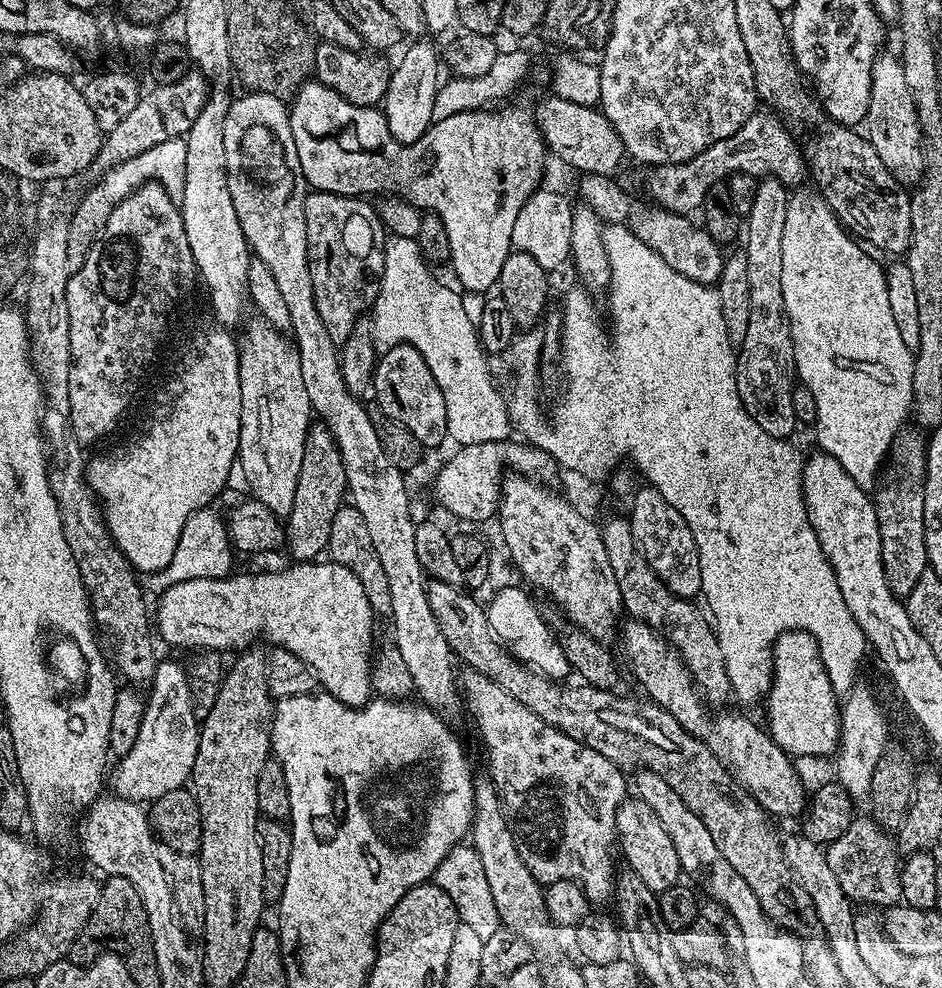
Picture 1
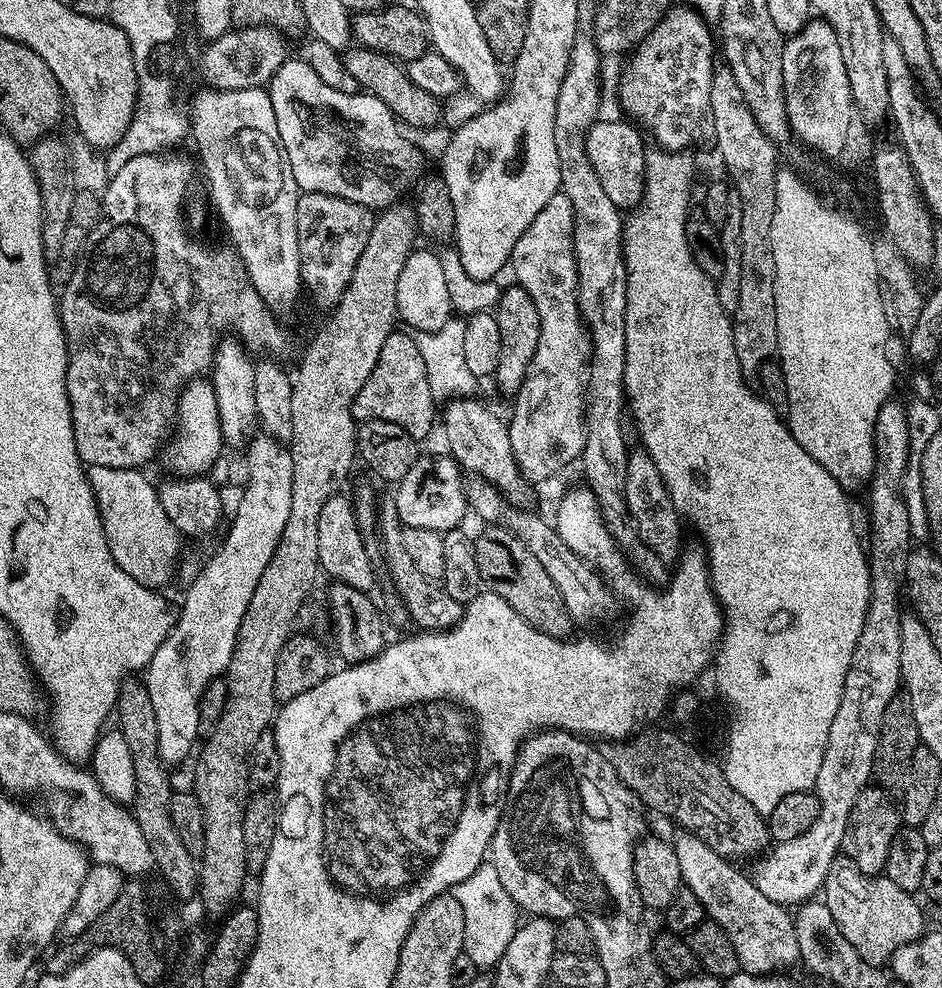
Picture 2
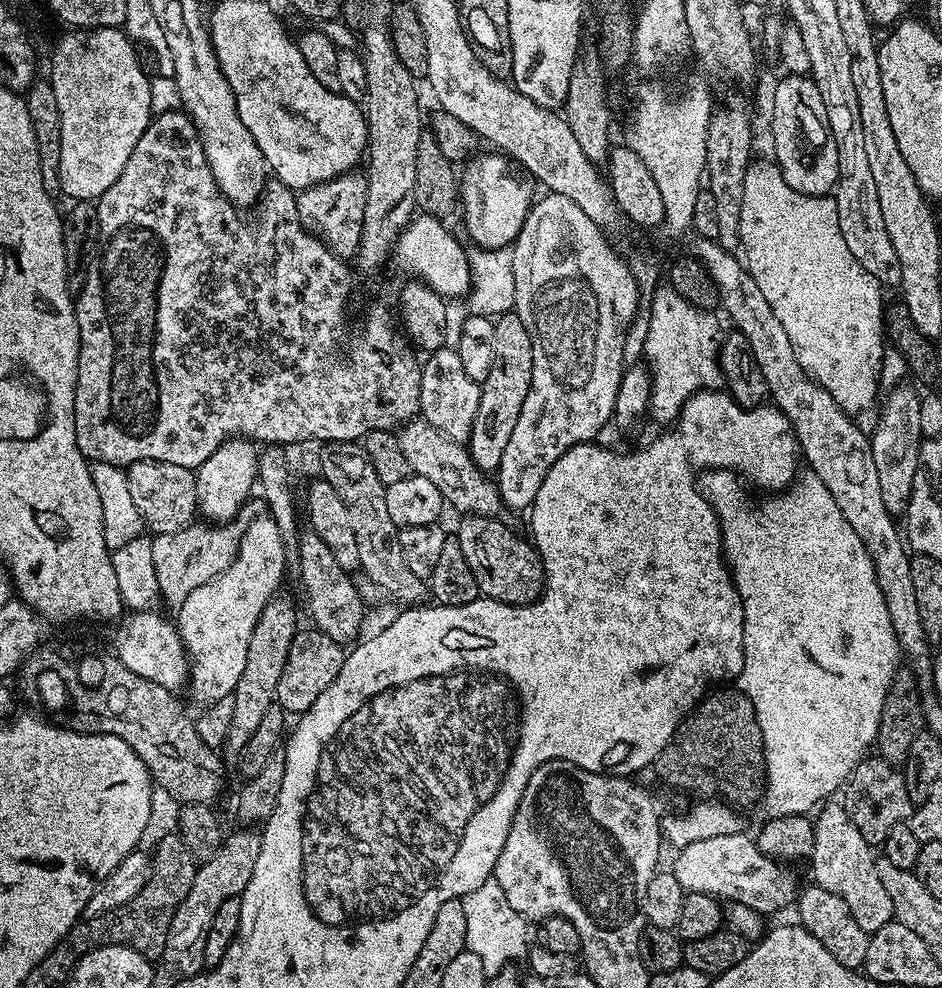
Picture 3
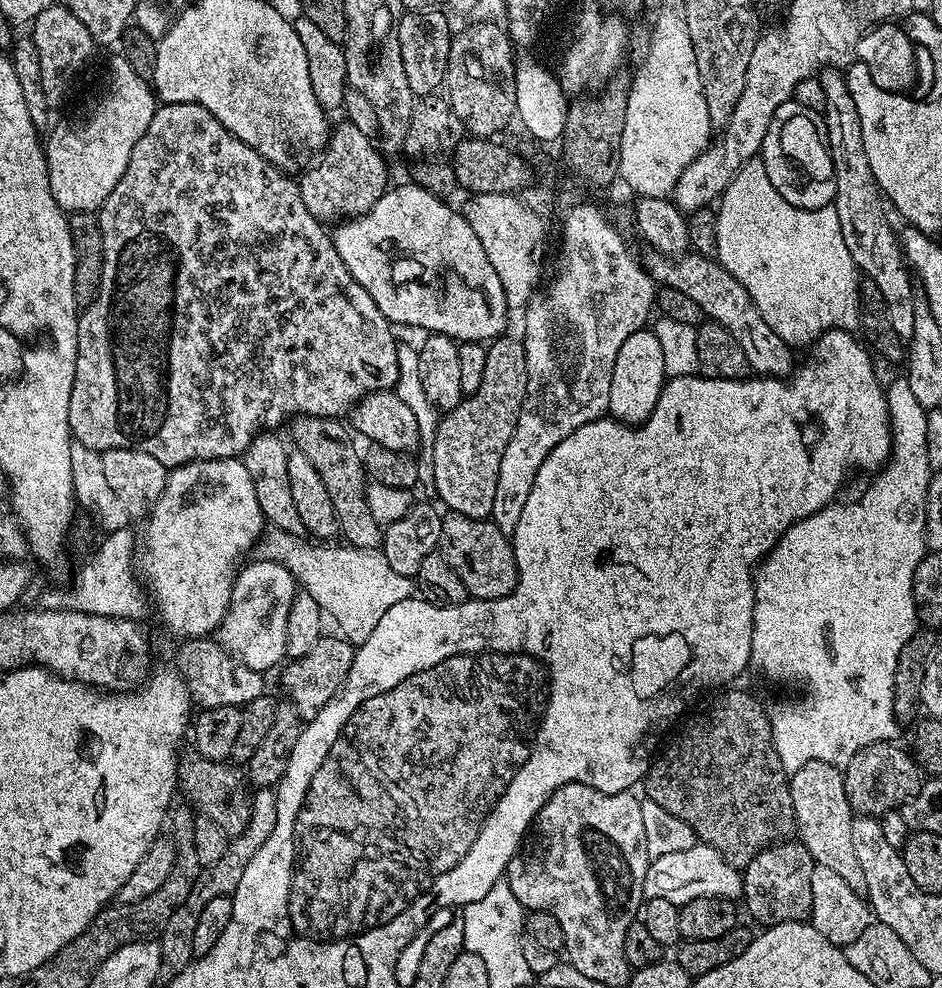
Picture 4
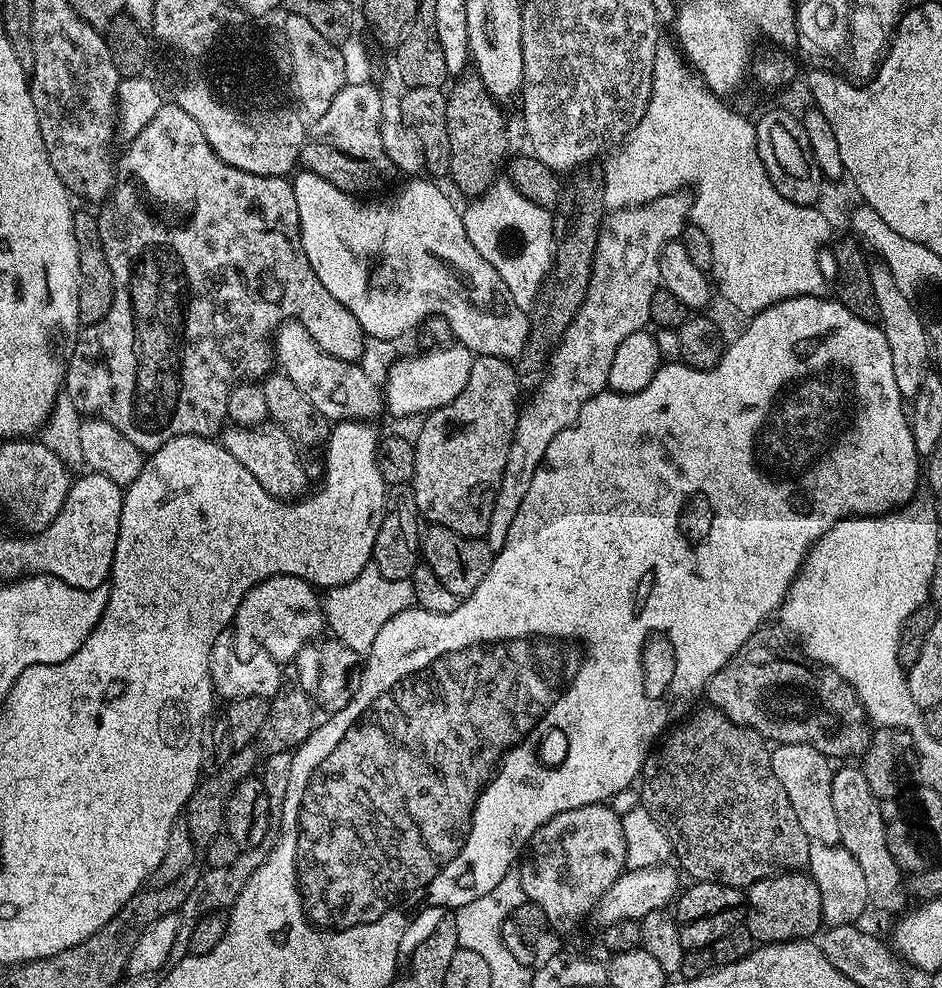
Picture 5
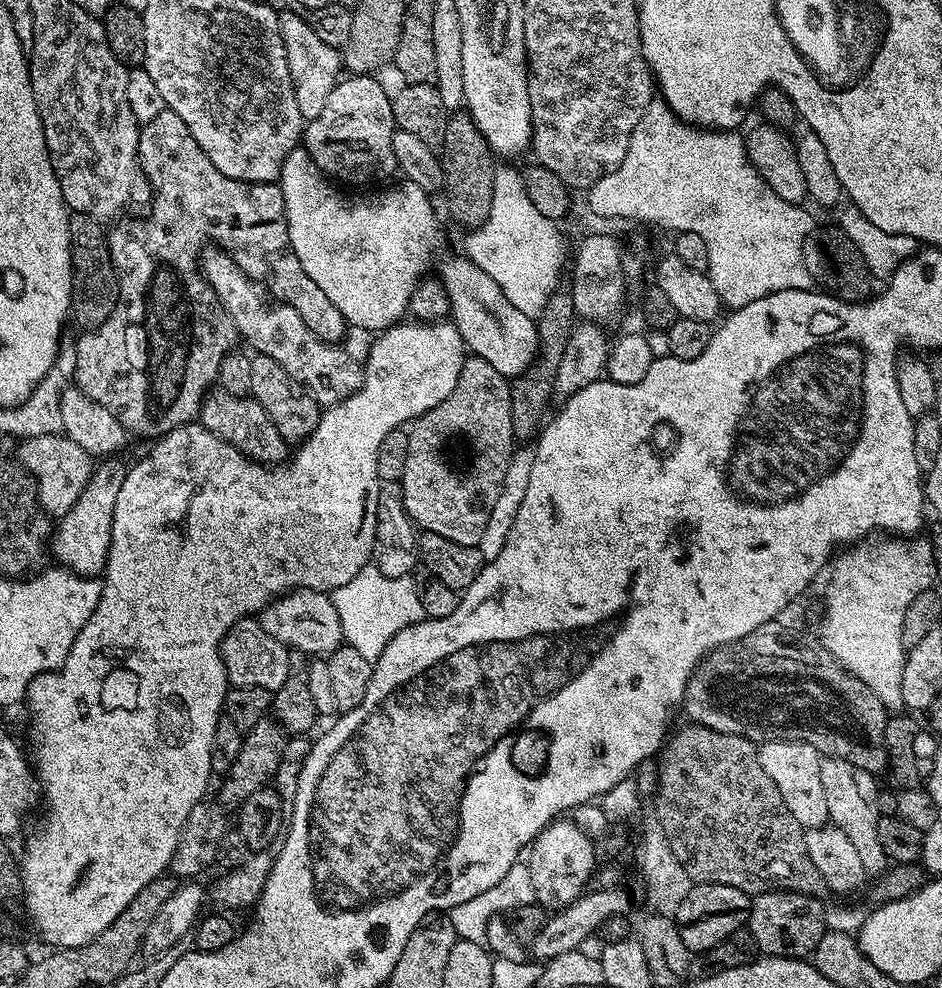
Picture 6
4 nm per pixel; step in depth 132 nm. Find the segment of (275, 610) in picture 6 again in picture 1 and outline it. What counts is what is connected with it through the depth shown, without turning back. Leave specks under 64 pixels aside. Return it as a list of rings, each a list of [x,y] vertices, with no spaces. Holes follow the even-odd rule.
[[[263,318],[245,323],[244,337],[240,336],[240,389],[242,390],[242,414],[240,415],[240,451],[238,462],[246,474],[248,492],[273,510],[287,510],[294,502],[294,490],[298,486],[298,470],[302,470],[302,450],[306,434],[314,420],[310,394],[306,394],[306,382],[302,382],[302,366],[295,343],[283,331],[276,329]],[[161,659],[148,689],[138,738],[134,738],[130,750],[115,761],[116,769],[114,764],[110,772],[111,791],[137,802],[157,800],[162,794],[183,788],[191,781],[200,737],[200,724],[194,718],[188,674],[183,663]]]

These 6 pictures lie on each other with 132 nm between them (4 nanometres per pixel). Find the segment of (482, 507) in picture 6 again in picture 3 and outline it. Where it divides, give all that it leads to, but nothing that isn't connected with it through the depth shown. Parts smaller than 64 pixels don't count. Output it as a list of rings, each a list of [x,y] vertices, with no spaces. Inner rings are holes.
[[[515,310],[495,317],[494,366],[490,366],[490,374],[486,374],[480,384],[478,412],[474,415],[473,428],[466,441],[472,461],[485,474],[499,469],[506,442],[510,442],[510,434],[514,434],[514,426],[518,423],[518,414],[522,414],[522,402],[526,402],[526,394],[530,394],[533,374],[534,346],[530,342],[530,330],[522,326],[522,318],[518,318]]]

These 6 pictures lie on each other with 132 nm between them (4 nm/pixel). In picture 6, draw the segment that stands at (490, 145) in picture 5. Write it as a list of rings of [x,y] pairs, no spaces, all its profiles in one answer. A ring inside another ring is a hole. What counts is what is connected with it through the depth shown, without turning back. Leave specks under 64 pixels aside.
[[[466,116],[462,118],[451,117],[446,124],[444,137],[440,143],[443,152],[444,166],[444,188],[448,192],[448,208],[452,211],[452,220],[456,224],[461,224],[465,230],[475,230],[480,228],[490,216],[491,199],[494,198],[494,180],[497,165],[492,164],[494,153],[488,143],[485,142],[484,136],[476,129],[476,124]]]

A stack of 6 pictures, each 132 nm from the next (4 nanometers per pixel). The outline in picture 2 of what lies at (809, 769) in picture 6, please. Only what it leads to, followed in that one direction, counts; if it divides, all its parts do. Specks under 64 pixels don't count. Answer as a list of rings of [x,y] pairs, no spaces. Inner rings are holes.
[[[837,862],[833,864],[824,880],[822,889],[822,903],[834,914],[834,922],[838,922],[838,928],[842,934],[846,934],[846,942],[858,950],[860,959],[865,965],[872,964],[887,965],[893,954],[902,946],[920,939],[926,931],[924,925],[924,912],[920,909],[917,897],[911,892],[904,892],[901,887],[896,886],[885,874],[879,876],[867,876],[858,871],[855,864],[851,862]]]

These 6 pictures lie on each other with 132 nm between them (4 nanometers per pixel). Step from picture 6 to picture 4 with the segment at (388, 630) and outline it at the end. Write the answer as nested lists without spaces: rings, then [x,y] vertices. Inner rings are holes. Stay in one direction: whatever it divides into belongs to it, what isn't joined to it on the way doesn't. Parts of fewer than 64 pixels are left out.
[[[267,525],[260,533],[252,554],[255,559],[279,560],[286,566],[296,577],[299,587],[314,598],[321,611],[328,616],[330,614],[337,622],[339,633],[358,646],[370,636],[390,607],[413,597],[416,584],[411,577],[395,573],[384,554],[377,549],[334,545],[309,542],[281,527]]]

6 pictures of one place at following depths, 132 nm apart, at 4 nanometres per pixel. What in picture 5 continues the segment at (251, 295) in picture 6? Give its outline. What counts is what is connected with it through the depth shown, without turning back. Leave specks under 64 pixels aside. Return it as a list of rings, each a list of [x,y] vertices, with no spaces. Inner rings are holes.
[[[286,320],[274,332],[274,360],[279,371],[298,386],[314,402],[314,406],[329,422],[343,422],[346,420],[367,421],[368,416],[376,416],[385,407],[386,401],[382,395],[381,385],[375,384],[363,373],[359,363],[350,360],[339,360],[330,354],[320,351],[320,347],[310,338],[310,330],[302,326],[299,320]]]

